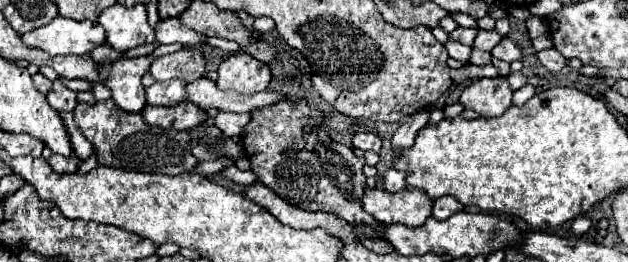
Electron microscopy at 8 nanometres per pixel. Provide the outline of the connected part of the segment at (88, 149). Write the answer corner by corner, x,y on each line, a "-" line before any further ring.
60,112
60,116
70,136
73,149
75,148
75,153
82,160
88,159
93,151
93,146
77,128
73,120
73,112

